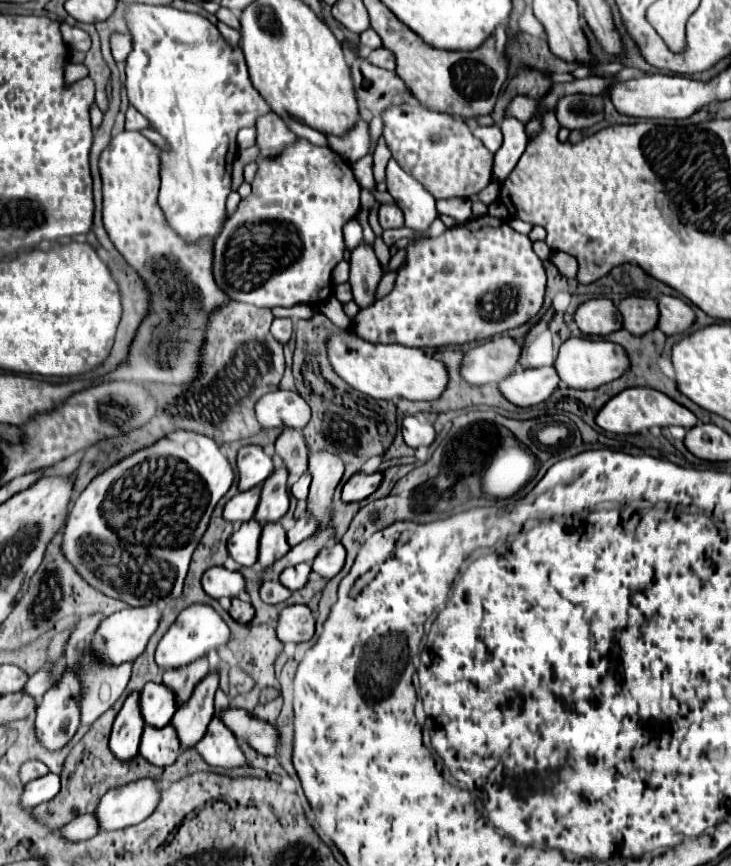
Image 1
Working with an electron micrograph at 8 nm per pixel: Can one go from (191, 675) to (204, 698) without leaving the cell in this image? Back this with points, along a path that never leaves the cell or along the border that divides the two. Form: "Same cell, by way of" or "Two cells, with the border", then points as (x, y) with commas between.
Two cells, with the border (177, 709), (187, 705), (188, 700), (195, 693), (196, 686), (199, 686), (199, 683), (204, 681), (204, 678), (207, 678), (207, 675), (211, 672)

